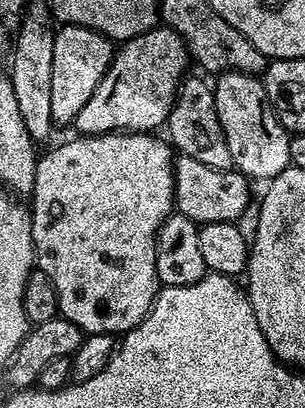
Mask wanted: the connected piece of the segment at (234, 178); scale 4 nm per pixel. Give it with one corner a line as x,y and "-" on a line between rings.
180,155
174,163
176,176
176,201
175,210
179,214
190,217
197,225
213,223
214,221
226,221
235,223
243,220
244,210
252,199
252,191
248,176
238,170
223,171
222,169
210,169
202,165
202,161
194,161
194,157

